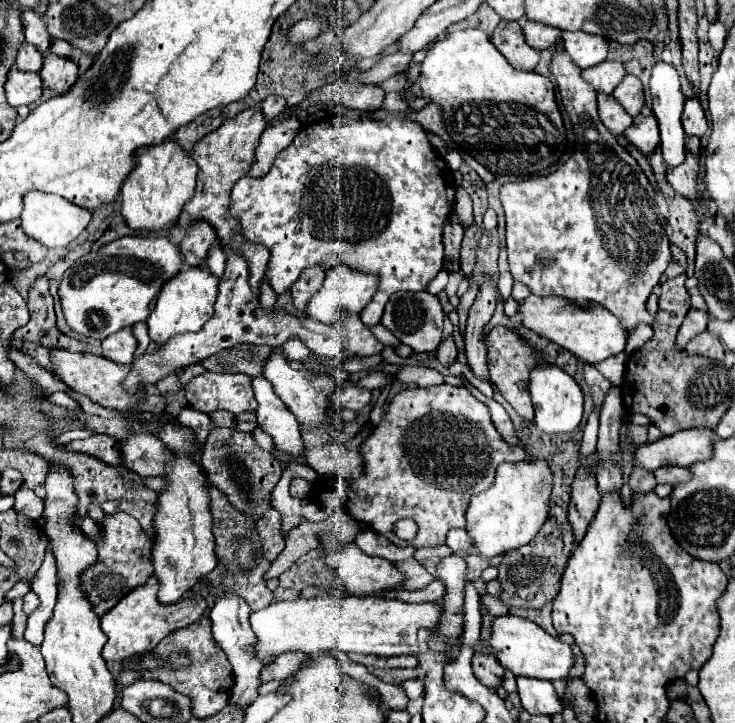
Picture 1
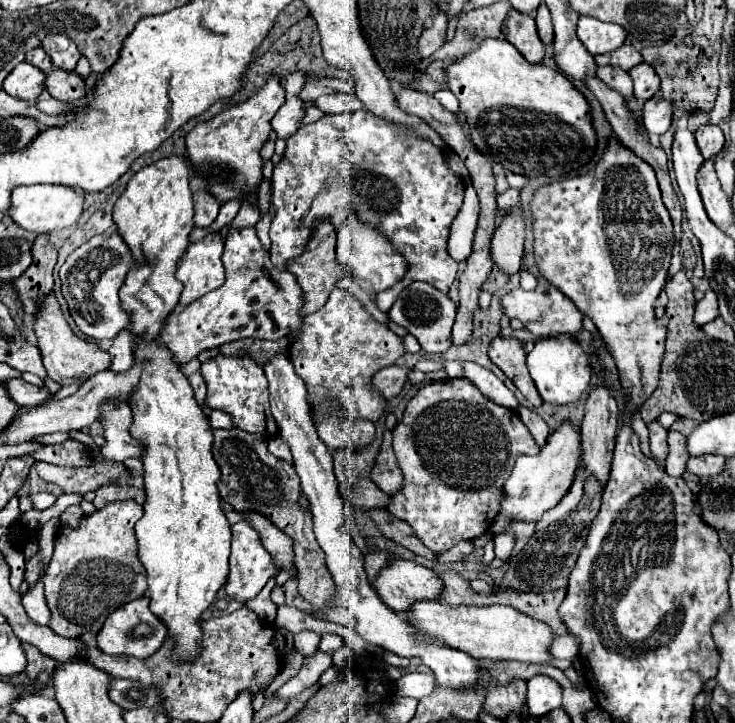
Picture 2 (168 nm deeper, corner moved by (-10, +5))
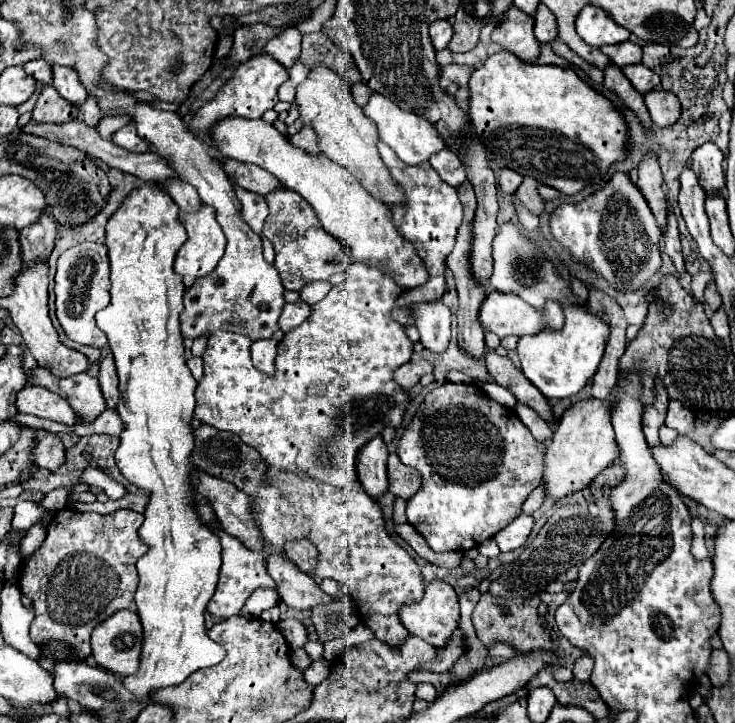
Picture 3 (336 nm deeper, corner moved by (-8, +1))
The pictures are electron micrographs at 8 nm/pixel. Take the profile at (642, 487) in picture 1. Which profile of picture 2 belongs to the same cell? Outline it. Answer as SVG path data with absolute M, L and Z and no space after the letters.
M651 421L649 425L649 445L651 445L651 453L659 459L667 457L667 429L661 427L657 421Z

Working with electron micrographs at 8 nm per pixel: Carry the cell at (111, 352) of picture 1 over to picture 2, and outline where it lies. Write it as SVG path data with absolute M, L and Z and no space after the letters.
M123 329L113 339L113 345L109 349L109 355L111 355L109 369L113 373L125 373L133 367L133 347L135 347L135 337L127 329Z

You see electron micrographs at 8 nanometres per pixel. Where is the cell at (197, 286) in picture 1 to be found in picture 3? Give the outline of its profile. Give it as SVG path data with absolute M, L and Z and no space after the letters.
M203 207L195 215L181 215L187 241L175 257L175 273L191 287L201 275L209 275L225 251L225 235L213 215L213 207Z

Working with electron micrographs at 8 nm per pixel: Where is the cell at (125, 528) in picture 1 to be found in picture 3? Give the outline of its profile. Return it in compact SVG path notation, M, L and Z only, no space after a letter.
M61 509L53 515L47 537L23 565L21 565L21 579L19 579L19 589L23 595L27 595L35 609L37 617L31 625L31 639L35 643L43 643L47 639L57 639L65 641L71 647L75 647L75 655L79 659L85 659L91 655L91 631L101 625L107 617L111 617L119 609L129 609L135 611L135 591L137 591L137 569L135 563L139 555L147 551L147 547L139 541L137 529L143 523L143 515L131 509L119 509L109 515L99 515L99 513L79 513L75 509Z

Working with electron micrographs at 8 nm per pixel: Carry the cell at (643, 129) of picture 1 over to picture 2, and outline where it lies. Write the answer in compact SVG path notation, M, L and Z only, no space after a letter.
M655 93L651 99L645 101L641 123L647 129L647 133L661 135L669 129L673 119L673 103L665 99L661 93Z

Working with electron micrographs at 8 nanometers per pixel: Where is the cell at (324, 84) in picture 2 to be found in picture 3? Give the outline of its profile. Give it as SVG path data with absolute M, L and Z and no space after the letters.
M355 83L355 85L351 87L351 93L353 93L355 103L357 103L359 107L363 107L363 105L367 103L369 95L371 95L371 89L369 89L365 83Z

